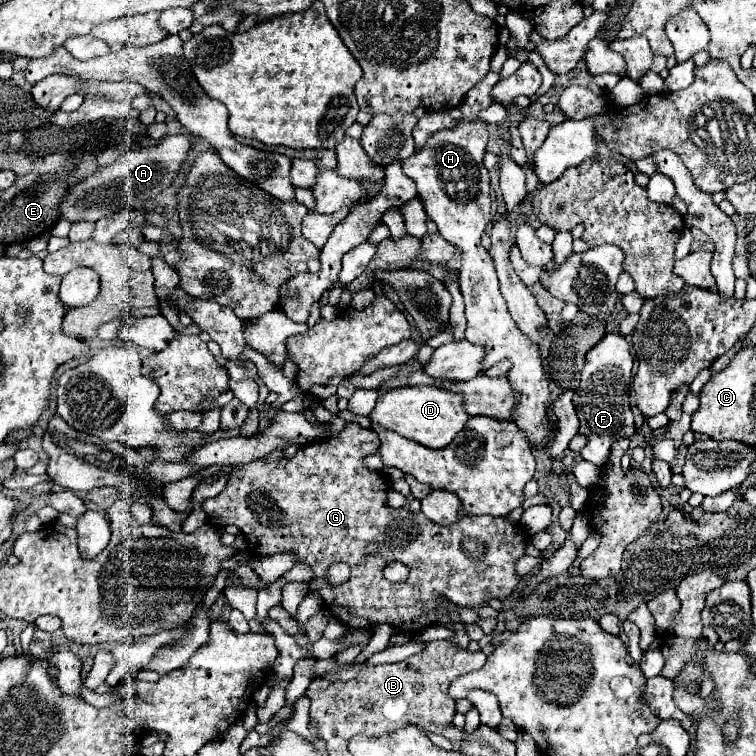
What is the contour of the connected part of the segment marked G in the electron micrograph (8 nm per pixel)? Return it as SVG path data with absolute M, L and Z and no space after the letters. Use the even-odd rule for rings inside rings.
M348 423L344 431L334 435L332 439L324 439L324 443L310 443L296 451L292 459L274 459L274 461L252 461L242 468L236 468L230 475L226 489L214 499L206 499L202 509L208 515L208 521L218 527L236 525L248 539L248 549L258 557L270 557L276 553L290 551L298 563L312 567L316 579L310 581L310 589L306 595L320 595L328 611L346 627L376 627L380 623L388 623L398 631L406 631L410 635L422 631L424 627L440 623L446 615L450 617L454 637L448 639L460 649L466 649L470 637L464 629L458 609L478 609L490 603L490 599L506 599L514 593L520 583L520 575L516 573L516 563L526 555L526 545L530 535L524 531L520 523L512 523L506 517L464 517L452 525L438 525L428 521L428 517L418 517L410 509L392 509L386 505L386 493L390 489L390 481L386 475L378 471L370 471L364 465L364 457L376 453L380 447L380 439L372 429L362 429L356 423ZM464 535L474 535L484 539L486 555L480 561L474 561L464 555L460 549L460 539ZM376 543L376 553L366 553L366 545ZM336 561L344 561L350 565L350 579L344 585L332 587L322 577L328 567ZM392 561L400 561L410 569L408 581L390 583L384 577L384 567ZM438 597L450 601L450 605L438 603Z

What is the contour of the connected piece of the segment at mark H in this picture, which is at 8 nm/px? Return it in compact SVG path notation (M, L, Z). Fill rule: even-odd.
M458 121L456 127L436 131L418 153L406 157L402 161L402 171L416 183L424 211L436 223L438 233L446 241L456 245L462 253L460 291L466 303L466 339L474 345L484 347L486 351L479 375L504 360L504 357L512 361L512 369L506 377L510 379L512 387L520 391L520 407L516 409L514 423L526 431L532 443L544 443L550 439L554 429L546 417L546 401L550 401L550 389L542 369L540 349L532 347L532 343L528 343L528 339L524 339L524 335L516 331L516 323L508 315L508 307L498 289L494 263L480 243L484 229L494 221L490 201L490 177L488 169L482 163L488 139L490 133L486 121Z

